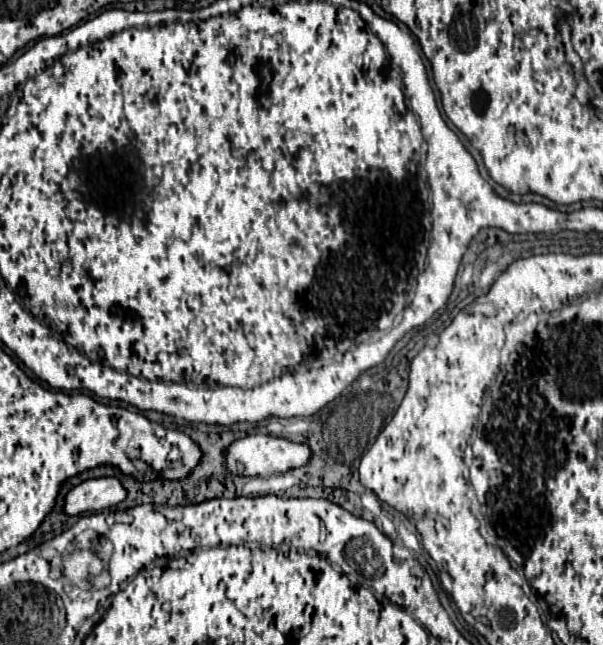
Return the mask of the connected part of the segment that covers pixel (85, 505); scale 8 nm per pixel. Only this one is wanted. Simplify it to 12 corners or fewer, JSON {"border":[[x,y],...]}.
{"border":[[114,476],[90,478],[64,496],[78,516],[120,504],[126,488]]}

